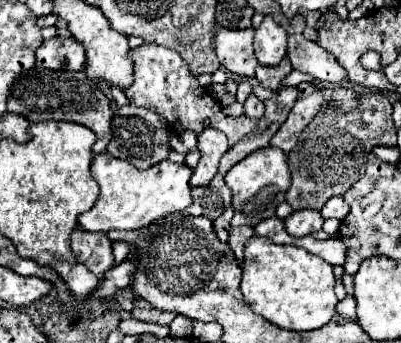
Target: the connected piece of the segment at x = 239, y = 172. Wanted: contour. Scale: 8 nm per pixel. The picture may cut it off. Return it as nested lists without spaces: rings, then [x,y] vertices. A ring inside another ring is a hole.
[[[264,147],[250,153],[246,159],[236,163],[226,173],[226,185],[232,189],[232,207],[234,207],[232,227],[258,225],[260,221],[276,213],[276,207],[284,201],[284,195],[290,187],[290,171],[286,163],[286,153],[276,147]]]

